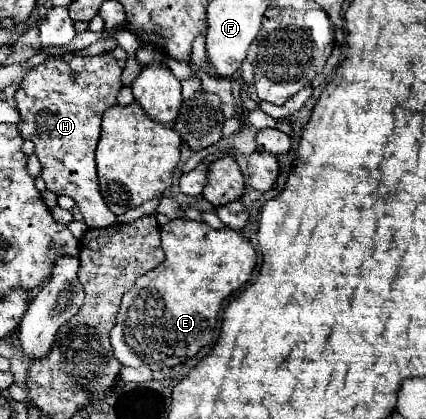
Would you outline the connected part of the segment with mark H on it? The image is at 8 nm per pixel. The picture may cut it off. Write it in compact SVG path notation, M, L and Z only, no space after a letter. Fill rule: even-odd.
M100 54L100 56L74 56L70 62L64 62L62 58L46 60L38 68L32 68L24 80L20 82L20 88L16 92L16 106L20 112L18 130L22 138L34 142L34 154L38 156L42 164L42 180L46 182L46 188L54 192L56 196L70 196L76 206L80 208L84 222L88 228L108 228L116 224L116 216L108 210L106 202L100 196L98 190L98 178L96 178L96 162L94 162L94 150L100 138L100 122L106 108L116 104L116 96L122 88L120 82L122 68L116 64L114 58ZM78 74L74 80L72 76Z

